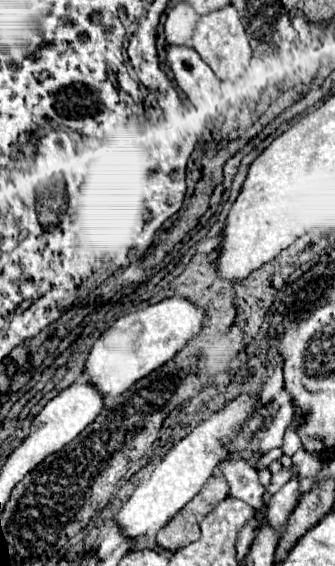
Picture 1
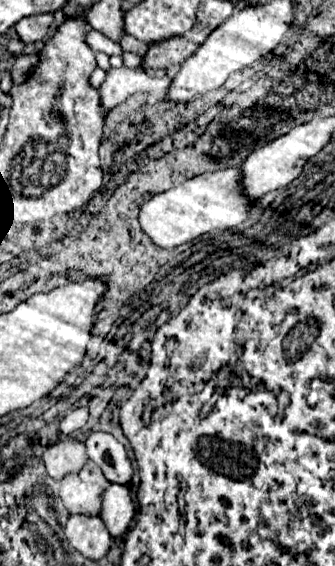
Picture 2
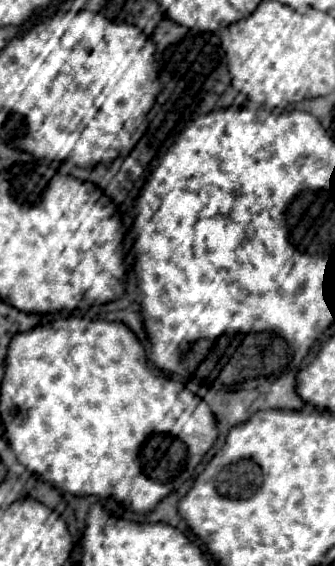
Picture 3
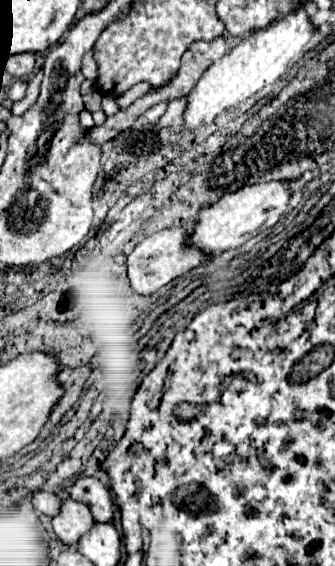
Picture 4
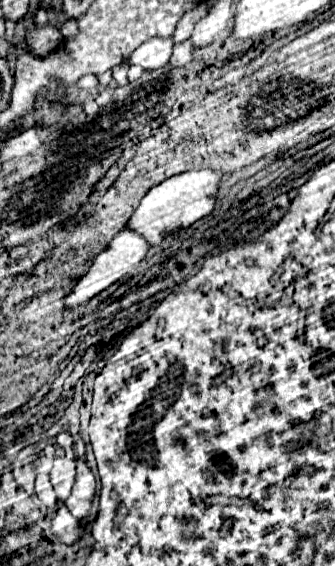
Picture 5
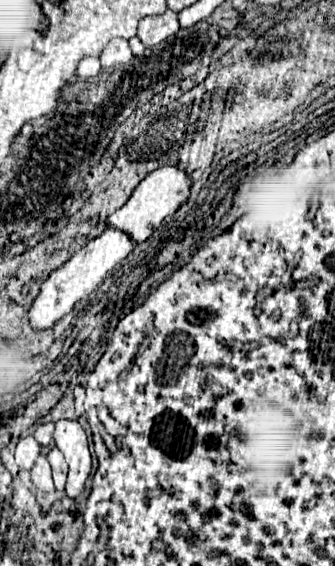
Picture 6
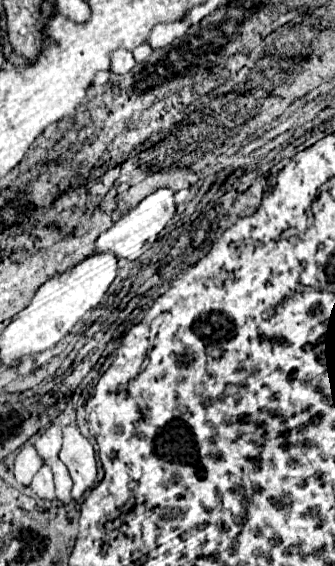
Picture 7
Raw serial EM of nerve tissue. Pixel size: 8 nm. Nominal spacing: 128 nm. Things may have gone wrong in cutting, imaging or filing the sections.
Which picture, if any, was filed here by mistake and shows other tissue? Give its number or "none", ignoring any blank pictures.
3

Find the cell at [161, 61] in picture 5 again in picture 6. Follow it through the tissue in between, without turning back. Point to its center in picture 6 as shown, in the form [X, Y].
[153, 30]

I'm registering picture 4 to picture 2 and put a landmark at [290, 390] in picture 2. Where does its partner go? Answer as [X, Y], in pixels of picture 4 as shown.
[283, 435]

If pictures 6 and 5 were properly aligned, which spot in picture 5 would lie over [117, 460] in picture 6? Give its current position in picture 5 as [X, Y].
[119, 472]

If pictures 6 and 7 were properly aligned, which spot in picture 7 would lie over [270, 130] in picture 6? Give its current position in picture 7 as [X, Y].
[274, 142]

